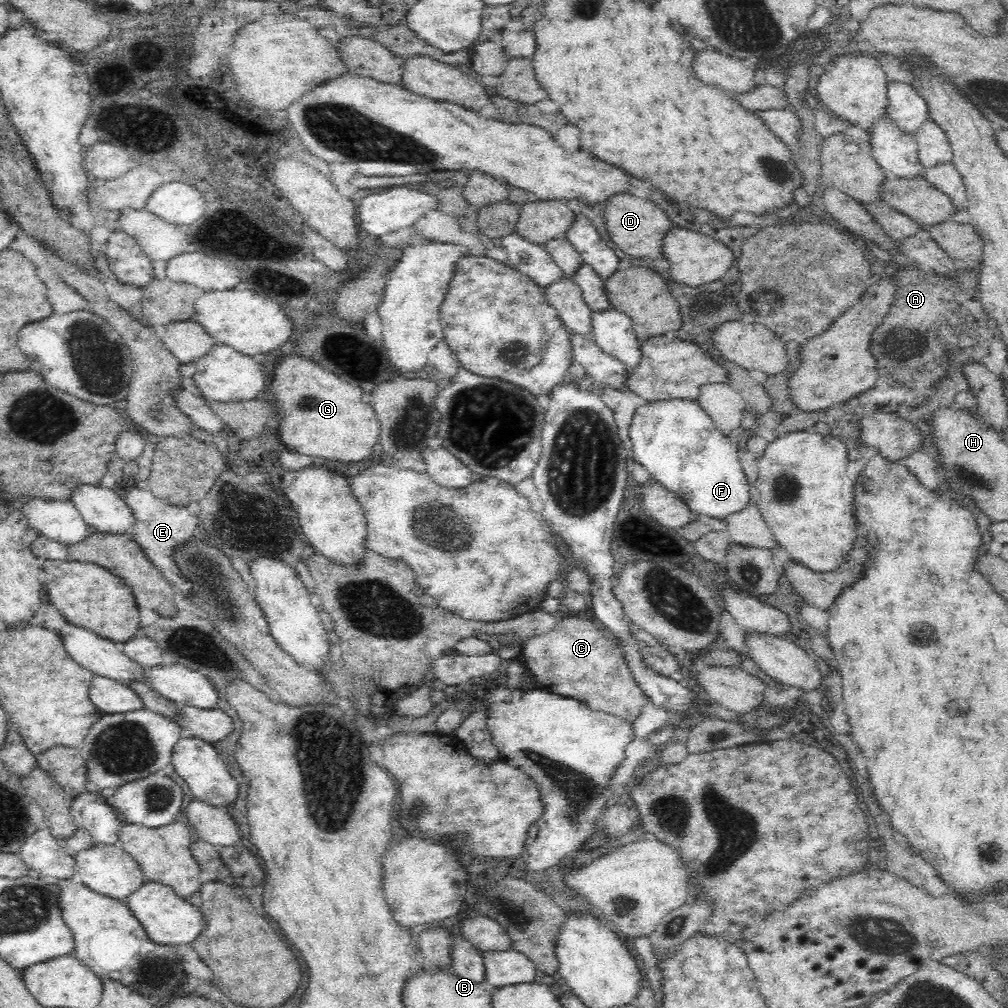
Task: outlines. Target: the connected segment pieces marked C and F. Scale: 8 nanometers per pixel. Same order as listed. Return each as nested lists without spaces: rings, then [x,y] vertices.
[[[566,614],[559,617],[556,626],[548,632],[524,640],[520,645],[520,658],[539,683],[539,689],[576,698],[592,710],[605,712],[633,725],[651,698],[635,682],[620,647],[592,620]]]
[[[662,399],[647,401],[635,410],[628,434],[632,443],[631,456],[650,472],[656,482],[680,497],[691,511],[723,519],[738,512],[749,501],[749,486],[739,461],[737,443],[730,435],[716,428],[714,420],[697,399]]]

